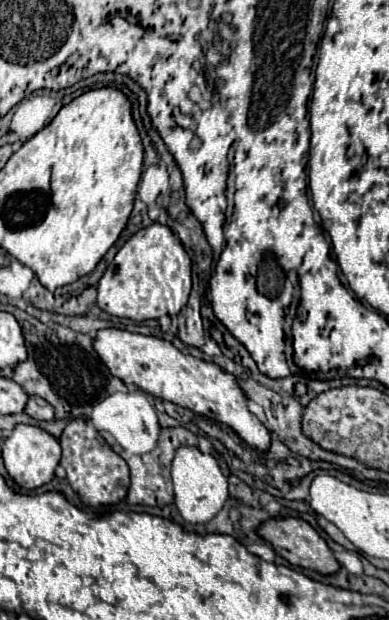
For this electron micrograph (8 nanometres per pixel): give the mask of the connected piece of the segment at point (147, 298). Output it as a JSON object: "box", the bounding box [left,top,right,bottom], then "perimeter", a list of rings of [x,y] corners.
{"box":[96,222,192,320],"perimeter":[[[158,222],[138,230],[106,268],[96,290],[96,304],[104,312],[128,320],[152,320],[164,314],[176,316],[188,302],[192,288],[192,260],[178,236]]]}

